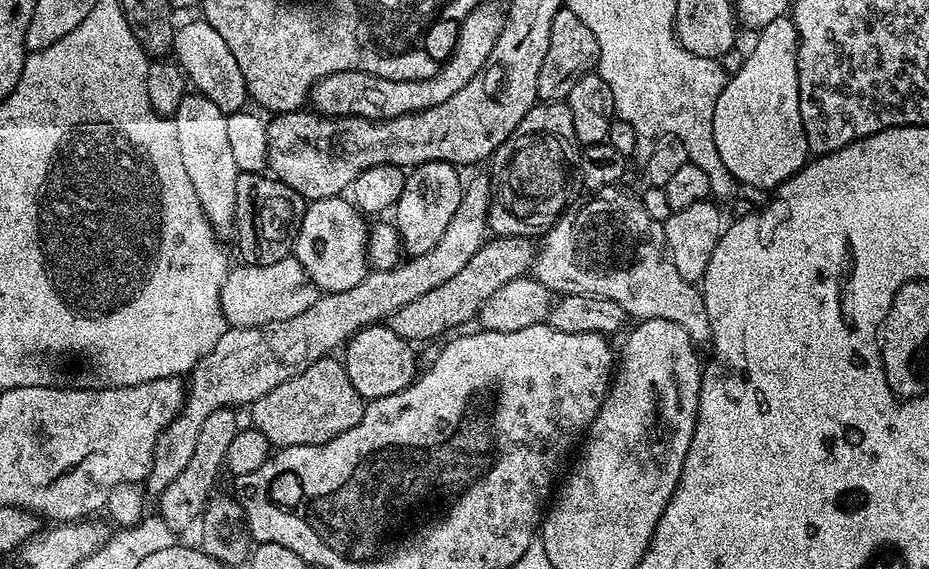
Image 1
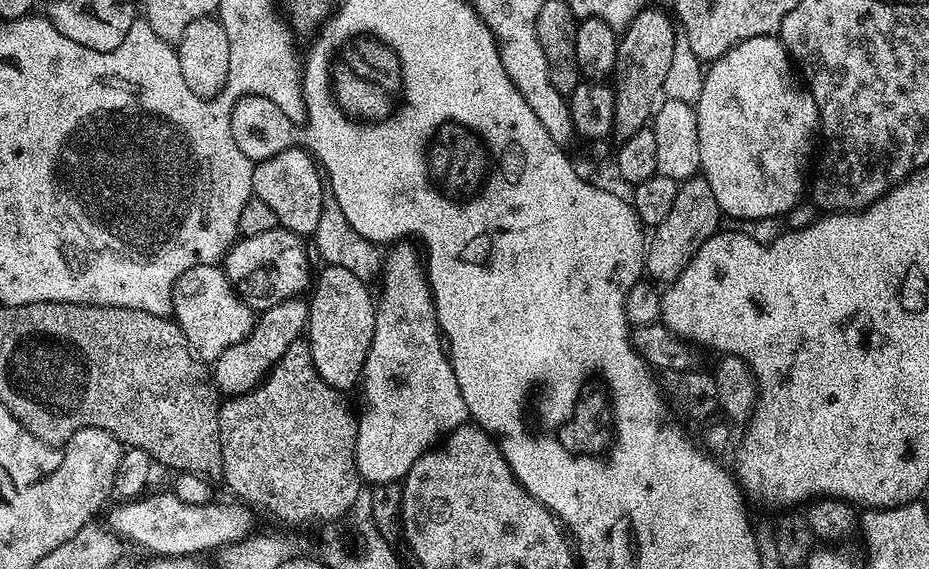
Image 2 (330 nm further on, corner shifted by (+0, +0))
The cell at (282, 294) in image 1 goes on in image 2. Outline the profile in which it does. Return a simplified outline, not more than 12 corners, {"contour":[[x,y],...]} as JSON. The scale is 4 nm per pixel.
{"contour":[[223,267],[176,280],[172,311],[205,362],[246,339],[253,309]]}

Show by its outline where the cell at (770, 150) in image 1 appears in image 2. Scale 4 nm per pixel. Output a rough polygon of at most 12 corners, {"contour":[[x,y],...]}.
{"contour":[[775,35],[711,61],[700,172],[725,217],[783,217],[820,126]]}

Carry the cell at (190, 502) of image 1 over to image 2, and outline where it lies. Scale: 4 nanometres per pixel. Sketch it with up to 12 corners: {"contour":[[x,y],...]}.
{"contour":[[307,299],[255,317],[211,365],[221,397],[257,388],[305,335]]}

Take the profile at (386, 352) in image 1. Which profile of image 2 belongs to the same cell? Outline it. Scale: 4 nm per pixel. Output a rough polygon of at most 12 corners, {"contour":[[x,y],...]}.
{"contour":[[342,266],[310,288],[306,339],[331,388],[361,383],[374,292]]}

